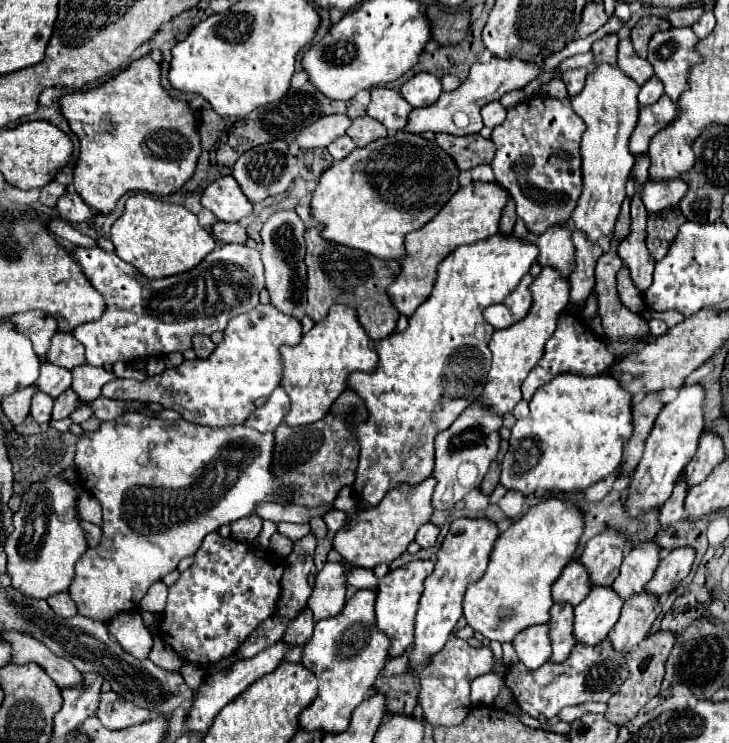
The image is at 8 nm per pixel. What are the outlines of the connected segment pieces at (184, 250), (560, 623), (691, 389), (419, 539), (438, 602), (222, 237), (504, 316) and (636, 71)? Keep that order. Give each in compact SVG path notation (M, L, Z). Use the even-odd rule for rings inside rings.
M130 195L122 217L112 225L116 255L150 279L170 277L196 267L214 247L212 235L200 227L198 217L182 205L162 203L150 195Z
M554 603L552 619L550 619L550 635L552 635L552 657L550 661L562 663L568 659L570 651L576 645L574 639L574 607L568 603Z
M700 383L694 385L682 385L678 391L678 397L664 405L660 411L654 429L648 435L644 455L636 467L636 473L630 481L630 495L626 501L626 509L632 517L660 507L672 493L676 481L684 475L688 461L696 455L700 435L704 433L704 399L706 389ZM646 477L650 483L646 483Z
M426 523L420 527L420 531L416 533L416 543L422 547L422 549L428 549L436 543L436 537L438 537L438 527L432 525L432 523Z
M460 517L450 523L450 531L444 537L442 547L436 555L436 569L424 581L424 593L416 615L414 651L410 653L410 671L418 671L420 667L424 667L428 663L428 657L432 653L438 653L448 641L452 629L462 617L464 593L468 585L476 583L484 575L488 567L488 557L494 549L498 535L500 531L496 523L486 517Z
M218 221L218 223L214 223L212 233L214 233L214 237L220 243L240 243L240 245L246 245L246 241L248 241L246 229L240 223L222 223L222 221Z
M526 275L520 281L520 287L516 287L516 291L512 295L508 295L508 299L504 303L492 305L484 311L484 319L494 327L494 329L506 329L514 323L518 323L520 319L524 319L528 315L530 309L530 287L532 283L532 275Z
M626 37L618 43L618 67L622 69L624 75L634 79L638 85L644 85L648 81L648 77L654 75L654 69L648 63L648 59L642 59L636 55L630 37Z

